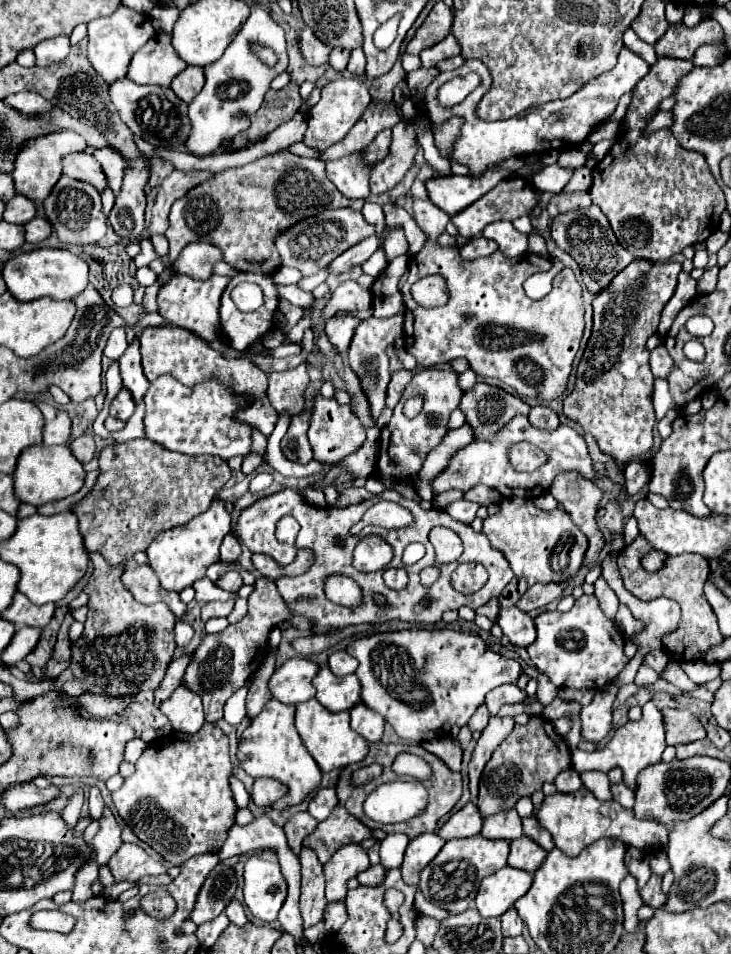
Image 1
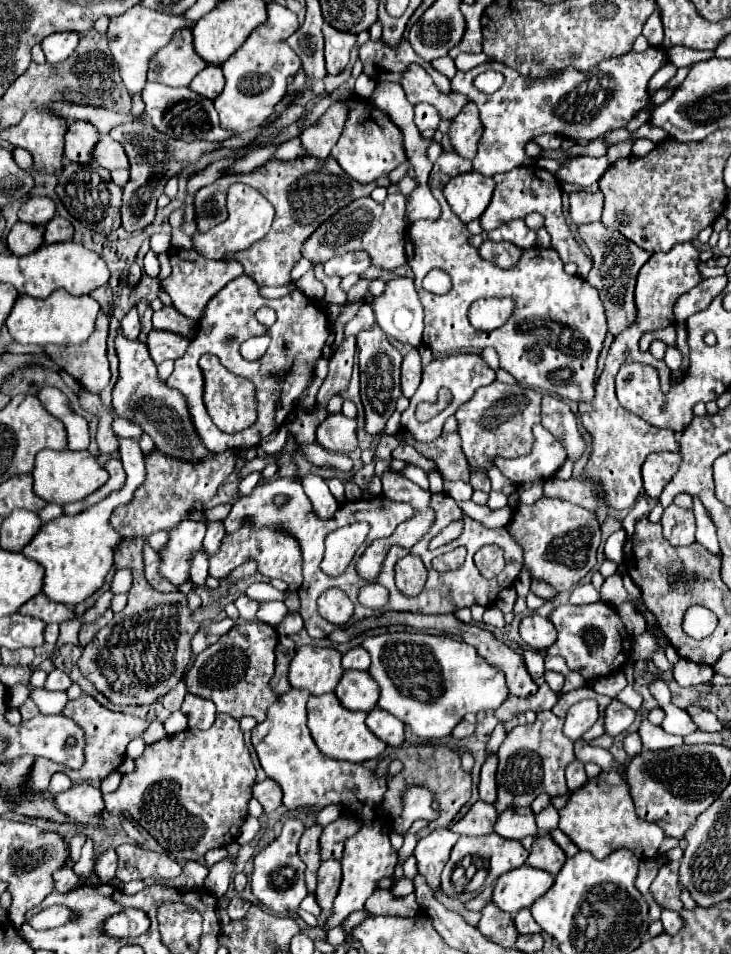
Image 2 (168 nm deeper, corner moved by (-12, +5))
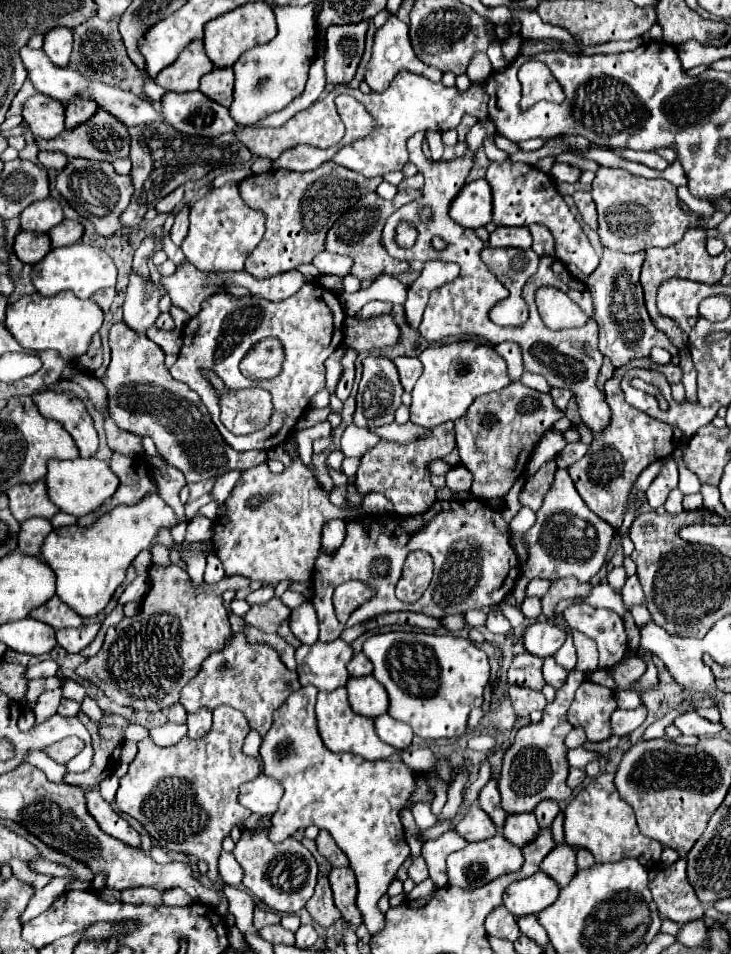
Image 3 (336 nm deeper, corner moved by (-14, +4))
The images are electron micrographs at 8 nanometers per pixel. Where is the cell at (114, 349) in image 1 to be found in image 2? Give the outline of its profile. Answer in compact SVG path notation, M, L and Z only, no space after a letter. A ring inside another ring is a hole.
M131 308L131 310L125 314L125 318L121 320L121 330L123 330L125 338L137 340L141 326L139 326L139 316L137 316L137 310L135 310L135 308Z

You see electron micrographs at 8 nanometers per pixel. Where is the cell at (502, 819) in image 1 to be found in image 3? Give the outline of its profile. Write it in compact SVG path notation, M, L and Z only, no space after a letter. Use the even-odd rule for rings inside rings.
M533 813L507 815L507 821L503 825L503 835L517 847L525 847L525 843L531 843L531 839L535 839L537 833L539 833L539 825Z

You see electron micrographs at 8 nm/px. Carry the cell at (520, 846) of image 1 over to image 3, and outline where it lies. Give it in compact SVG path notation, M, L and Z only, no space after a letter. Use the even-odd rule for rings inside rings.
M559 845L555 847L541 863L541 871L549 875L553 881L557 881L561 887L569 883L575 873L577 873L577 863L575 863L575 849L569 845Z

